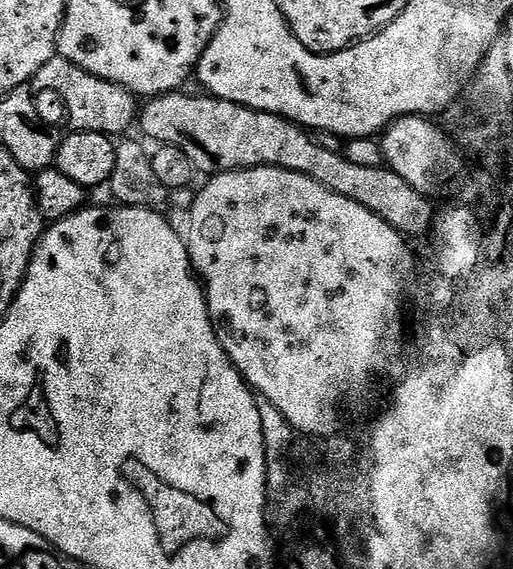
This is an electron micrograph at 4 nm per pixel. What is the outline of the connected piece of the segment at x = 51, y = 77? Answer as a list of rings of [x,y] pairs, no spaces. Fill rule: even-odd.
[[[54,57],[46,61],[46,65],[38,69],[34,87],[37,92],[53,91],[64,102],[64,107],[68,110],[68,119],[72,122],[70,125],[72,131],[89,131],[109,137],[124,137],[131,132],[128,131],[131,127],[133,130],[138,119],[137,96],[127,91],[125,87],[119,87],[117,83],[91,75],[89,71],[84,71],[68,59]]]

